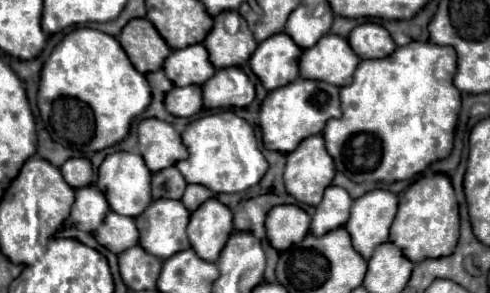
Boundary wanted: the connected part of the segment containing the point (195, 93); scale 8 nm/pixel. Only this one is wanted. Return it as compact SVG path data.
M198 85L174 87L166 95L166 109L176 117L192 117L202 111L202 89Z

